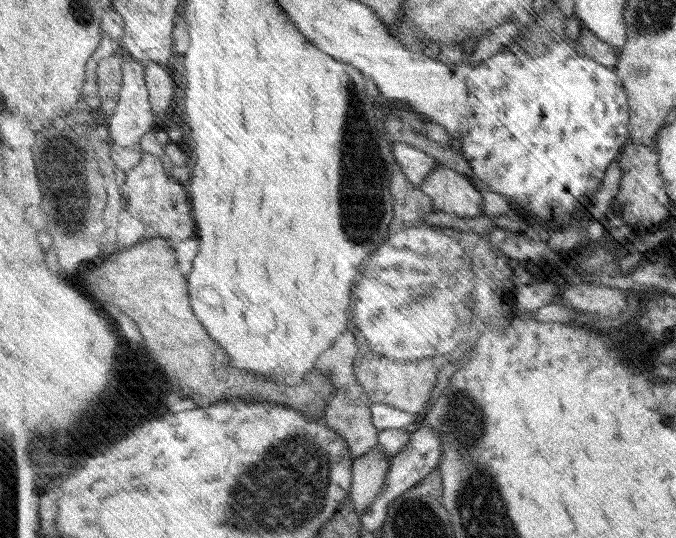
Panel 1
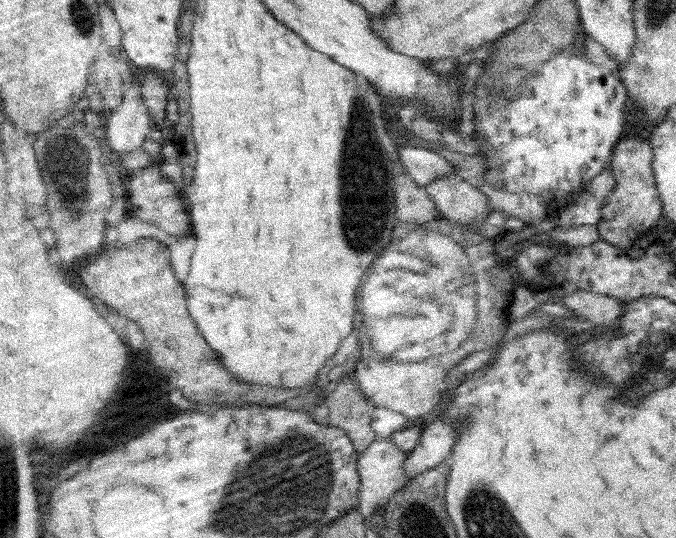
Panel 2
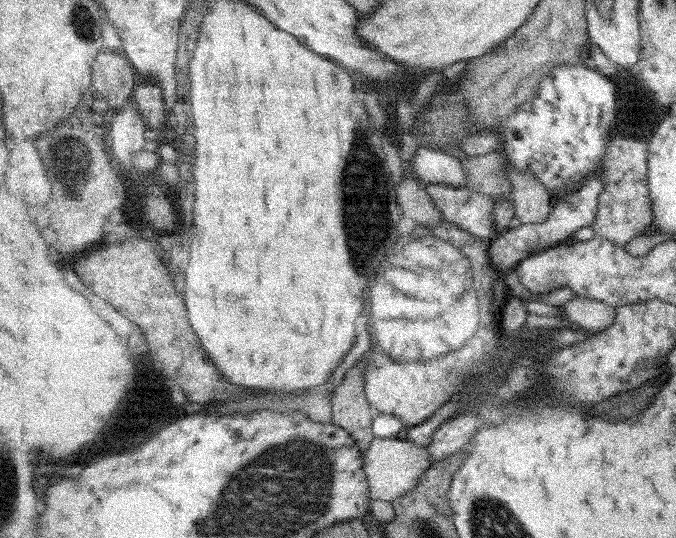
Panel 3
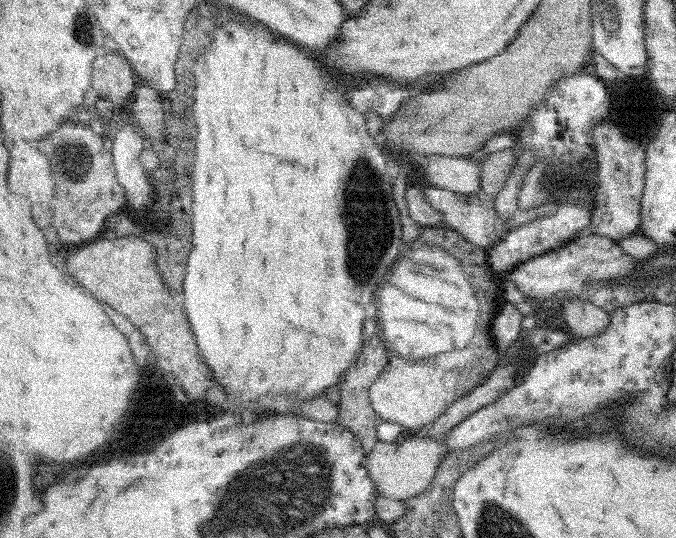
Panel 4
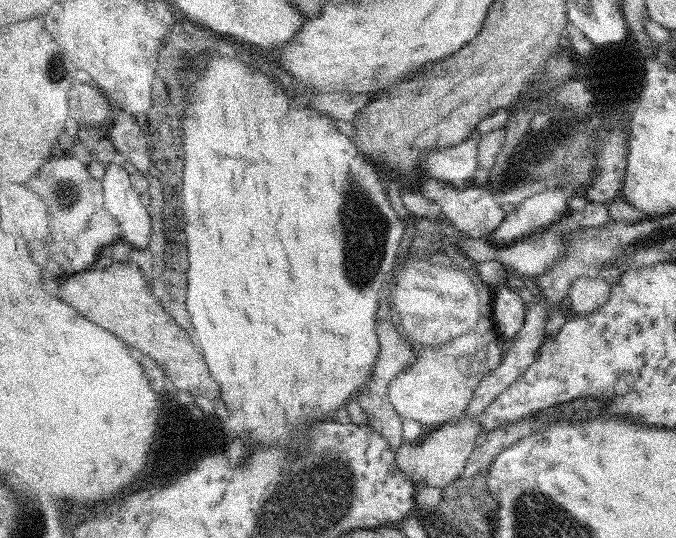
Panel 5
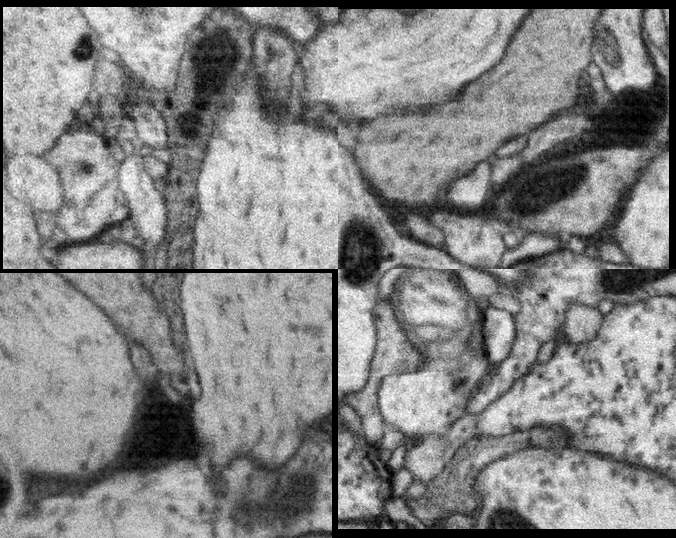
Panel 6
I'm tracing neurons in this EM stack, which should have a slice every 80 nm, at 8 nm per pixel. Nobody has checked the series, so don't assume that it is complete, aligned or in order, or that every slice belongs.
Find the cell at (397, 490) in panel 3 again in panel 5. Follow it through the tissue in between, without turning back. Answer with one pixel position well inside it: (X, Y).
(440, 461)

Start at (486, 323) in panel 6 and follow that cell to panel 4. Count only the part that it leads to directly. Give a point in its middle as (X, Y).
(508, 325)

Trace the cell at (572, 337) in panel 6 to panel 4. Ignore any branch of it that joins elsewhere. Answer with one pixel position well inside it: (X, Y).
(584, 320)

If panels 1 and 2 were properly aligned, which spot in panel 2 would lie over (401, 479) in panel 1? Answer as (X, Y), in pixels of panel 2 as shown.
(401, 479)

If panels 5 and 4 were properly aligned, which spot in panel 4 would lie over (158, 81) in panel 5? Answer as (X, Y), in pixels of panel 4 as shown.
(182, 60)

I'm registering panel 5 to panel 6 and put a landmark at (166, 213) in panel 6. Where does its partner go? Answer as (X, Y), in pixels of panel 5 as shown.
(158, 228)

